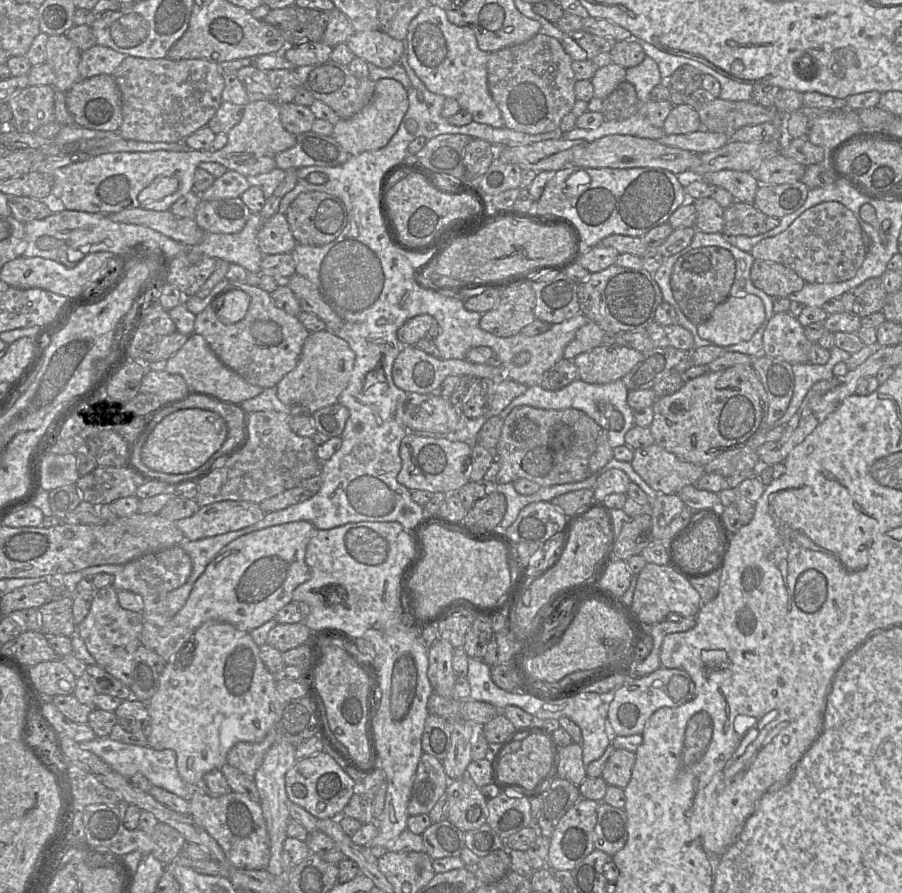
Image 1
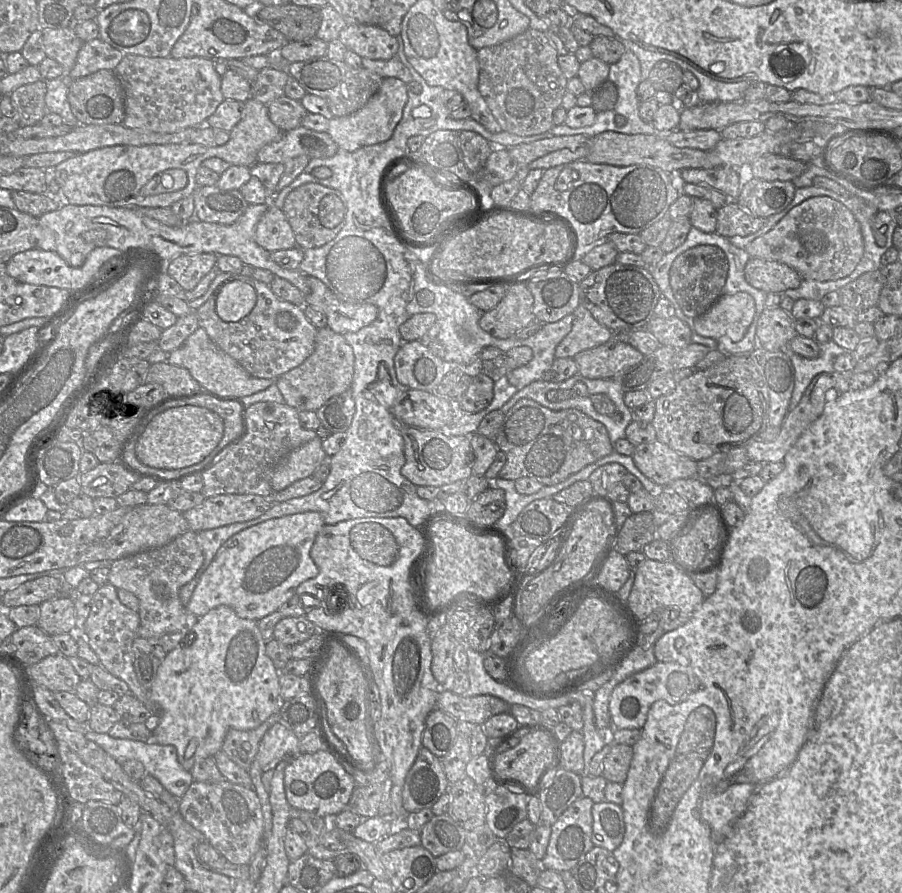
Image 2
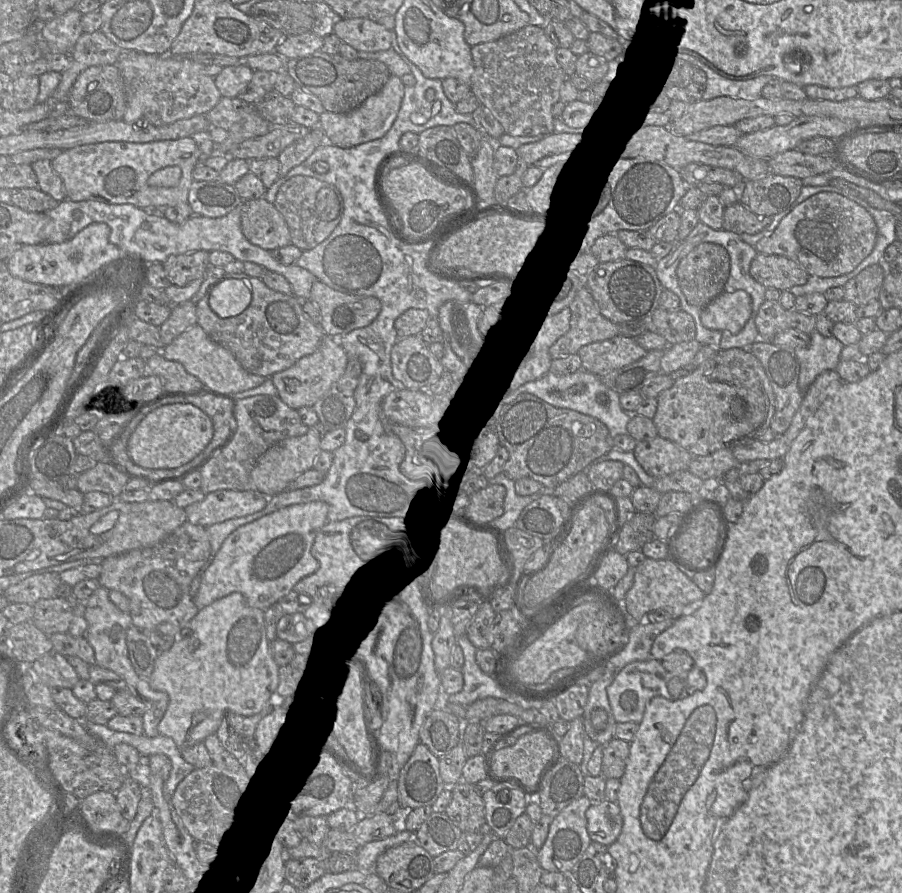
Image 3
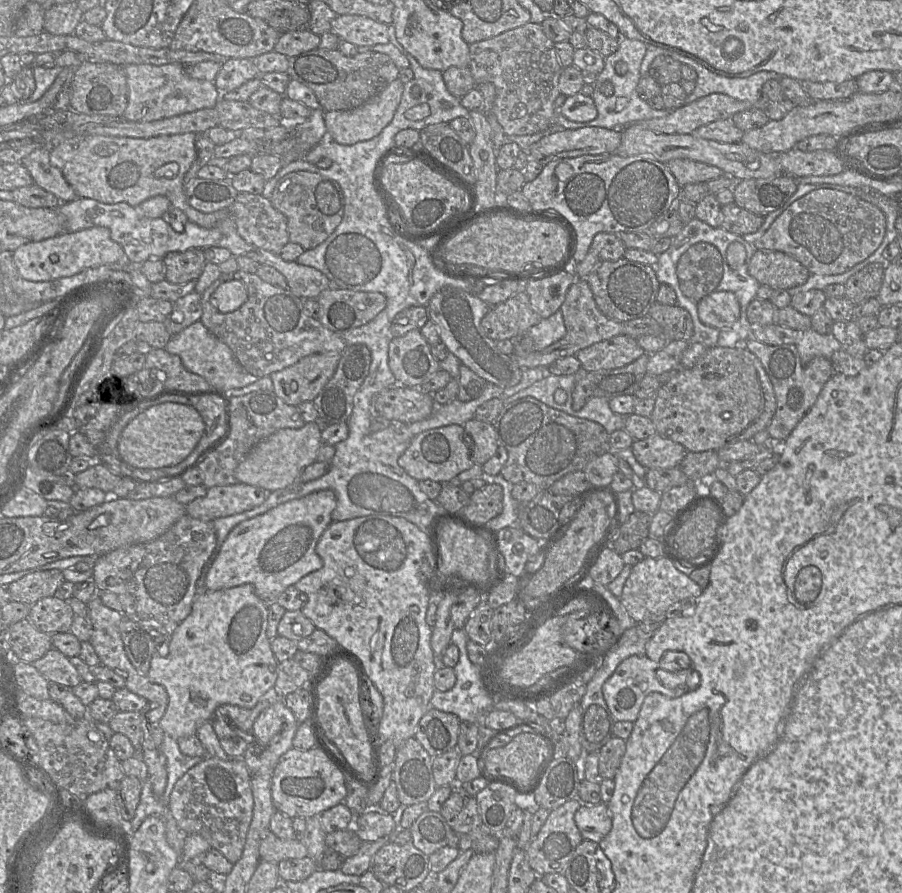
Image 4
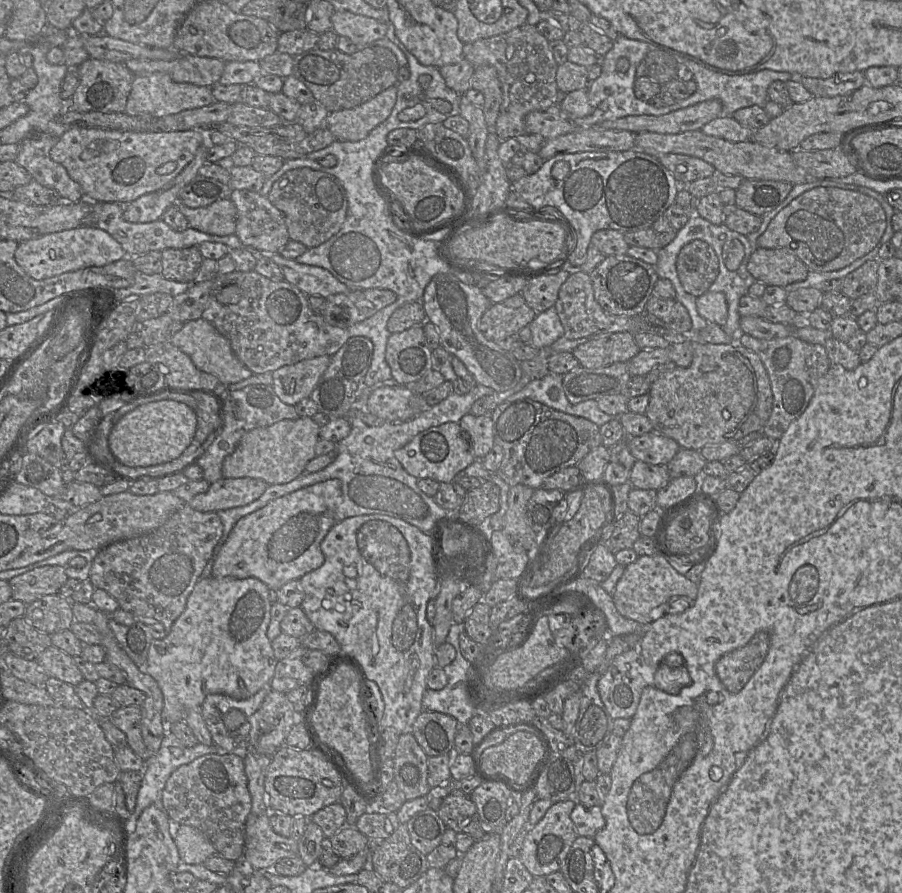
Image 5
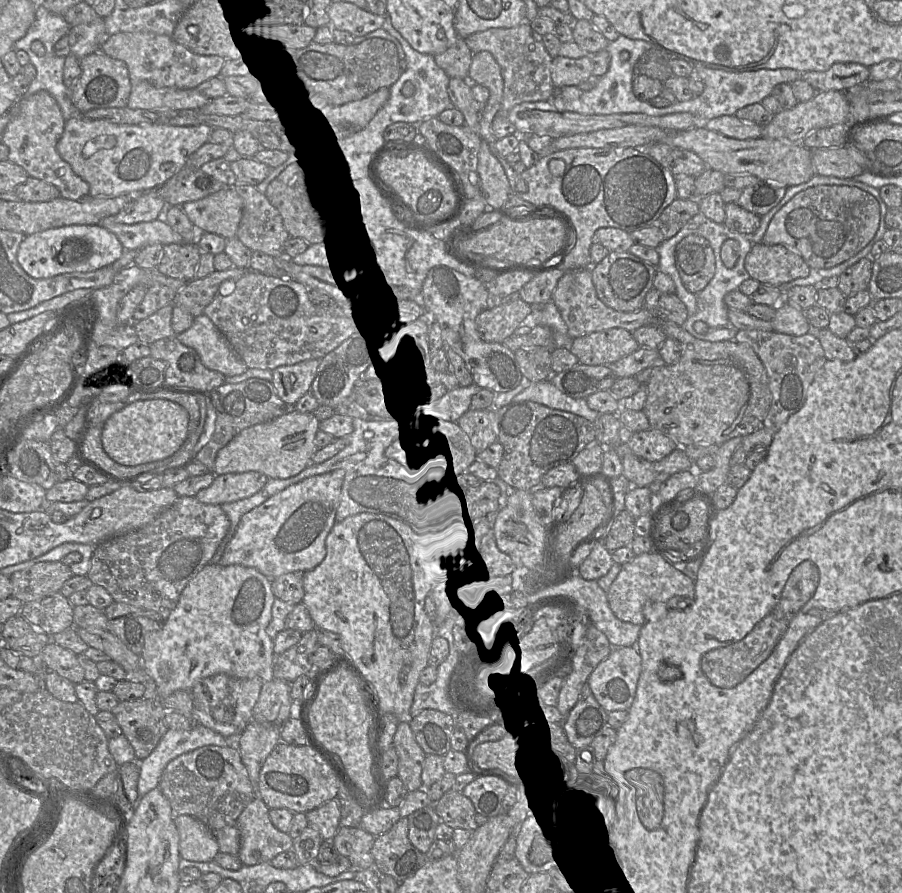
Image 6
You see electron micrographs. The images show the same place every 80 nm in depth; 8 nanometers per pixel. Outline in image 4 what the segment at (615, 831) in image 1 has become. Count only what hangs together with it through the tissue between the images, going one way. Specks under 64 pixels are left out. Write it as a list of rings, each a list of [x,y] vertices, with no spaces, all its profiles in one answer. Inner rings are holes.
[[[606,803],[582,804],[574,815],[583,839],[599,843],[611,830],[611,812]]]

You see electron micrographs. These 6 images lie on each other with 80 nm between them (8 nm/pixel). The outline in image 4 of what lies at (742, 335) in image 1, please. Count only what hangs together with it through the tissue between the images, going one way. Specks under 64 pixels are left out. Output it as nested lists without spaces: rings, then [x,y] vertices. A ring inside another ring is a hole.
[[[714,291],[697,303],[700,321],[722,329],[732,326],[740,315],[740,305],[734,293]]]

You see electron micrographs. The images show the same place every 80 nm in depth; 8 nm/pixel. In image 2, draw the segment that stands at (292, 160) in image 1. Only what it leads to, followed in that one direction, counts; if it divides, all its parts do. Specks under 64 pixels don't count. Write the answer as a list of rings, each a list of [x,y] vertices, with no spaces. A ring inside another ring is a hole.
[[[299,126],[283,132],[279,141],[264,146],[257,154],[257,163],[281,163],[307,156],[309,159],[331,158],[338,147],[327,132],[317,132]]]

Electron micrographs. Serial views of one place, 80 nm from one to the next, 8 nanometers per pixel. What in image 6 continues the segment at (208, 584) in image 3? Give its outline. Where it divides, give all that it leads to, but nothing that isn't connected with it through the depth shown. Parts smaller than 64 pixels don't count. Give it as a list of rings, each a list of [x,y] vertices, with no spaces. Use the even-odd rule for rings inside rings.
[[[343,469],[305,478],[245,513],[218,564],[252,567],[269,579],[314,569],[326,556],[326,537],[336,524],[344,478]]]

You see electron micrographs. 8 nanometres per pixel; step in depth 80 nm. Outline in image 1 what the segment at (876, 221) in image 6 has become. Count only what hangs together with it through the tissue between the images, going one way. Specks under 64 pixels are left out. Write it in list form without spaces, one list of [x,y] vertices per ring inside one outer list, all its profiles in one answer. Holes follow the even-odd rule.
[[[822,202],[804,211],[786,230],[760,241],[750,252],[754,259],[782,264],[795,271],[806,283],[827,284],[851,279],[866,257],[862,228],[854,213],[840,202]]]

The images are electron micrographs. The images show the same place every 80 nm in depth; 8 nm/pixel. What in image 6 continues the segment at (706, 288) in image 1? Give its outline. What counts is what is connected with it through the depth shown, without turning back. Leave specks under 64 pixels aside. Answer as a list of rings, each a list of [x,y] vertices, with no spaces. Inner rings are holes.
[[[688,235],[675,251],[676,268],[685,288],[693,294],[702,291],[716,270],[715,255],[710,243],[698,235]]]

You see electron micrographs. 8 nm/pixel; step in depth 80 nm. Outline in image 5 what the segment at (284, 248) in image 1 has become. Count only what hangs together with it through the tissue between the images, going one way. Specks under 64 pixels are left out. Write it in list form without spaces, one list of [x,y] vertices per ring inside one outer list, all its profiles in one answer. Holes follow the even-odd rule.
[[[233,189],[230,199],[237,209],[235,234],[243,246],[262,253],[279,253],[290,240],[283,214],[260,193]]]

